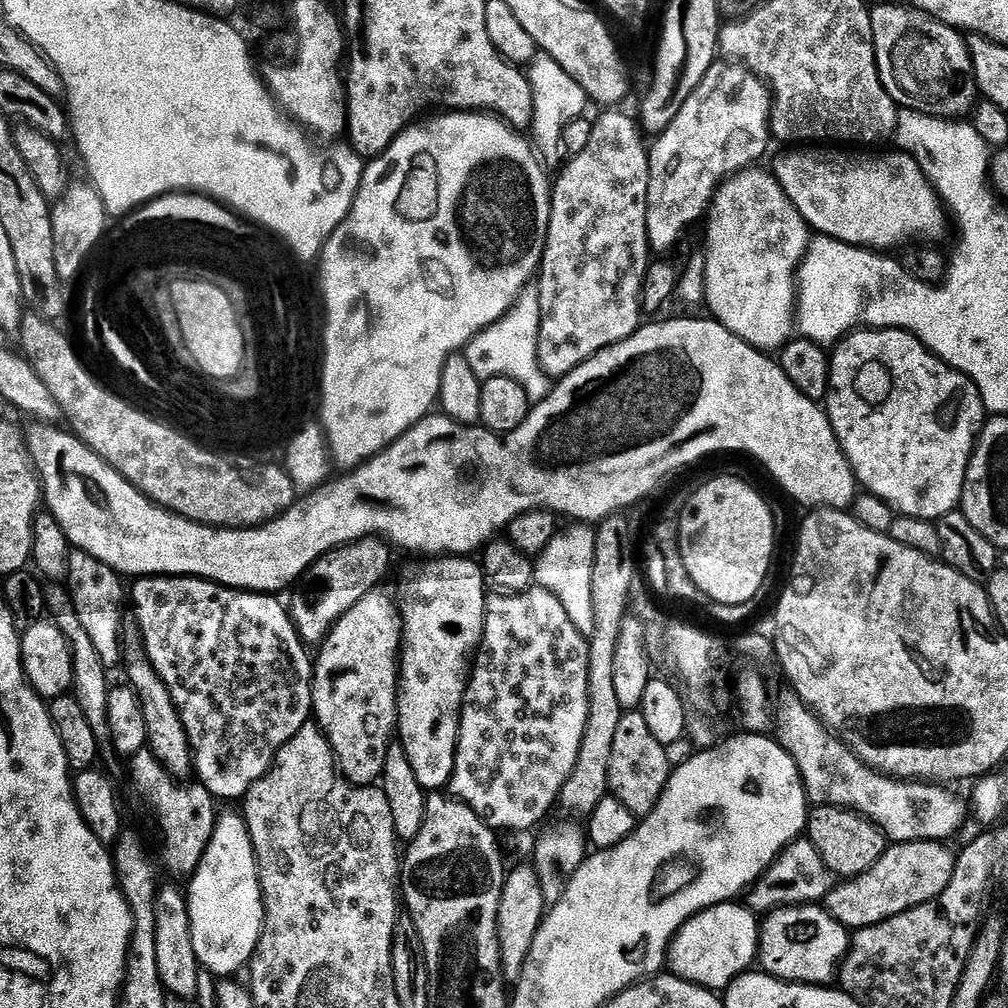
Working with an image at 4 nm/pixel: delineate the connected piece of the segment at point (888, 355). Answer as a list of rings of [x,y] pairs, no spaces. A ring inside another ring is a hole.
[[[878,328],[875,330],[857,330],[844,337],[839,344],[835,345],[830,356],[832,362],[832,373],[830,374],[830,386],[828,387],[828,398],[826,401],[826,411],[828,421],[832,423],[834,434],[840,443],[840,449],[844,451],[844,457],[848,459],[848,465],[856,476],[856,483],[865,493],[881,499],[889,505],[893,512],[901,516],[910,518],[922,518],[938,522],[946,514],[957,511],[960,508],[960,499],[964,493],[964,483],[968,480],[968,463],[972,461],[972,450],[976,447],[976,442],[980,431],[984,429],[986,419],[986,409],[980,389],[969,387],[968,377],[962,375],[958,370],[951,368],[944,360],[939,360],[935,354],[910,332],[904,332],[901,328]],[[969,387],[969,392],[960,400],[960,413],[956,416],[956,428],[947,428],[940,421],[940,411],[959,394],[960,388]]]

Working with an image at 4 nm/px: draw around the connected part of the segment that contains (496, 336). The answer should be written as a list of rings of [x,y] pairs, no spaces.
[[[529,286],[512,303],[512,308],[498,322],[484,328],[468,344],[466,355],[470,370],[483,382],[495,376],[514,378],[526,390],[529,401],[544,400],[550,391],[550,378],[540,364],[538,338],[540,334],[540,293]]]

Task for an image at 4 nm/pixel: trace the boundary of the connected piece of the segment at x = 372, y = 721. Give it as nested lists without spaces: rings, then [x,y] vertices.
[[[377,590],[366,594],[341,616],[322,641],[312,673],[312,711],[330,742],[345,780],[372,786],[383,777],[388,747],[398,728],[398,653],[402,621],[394,600]]]

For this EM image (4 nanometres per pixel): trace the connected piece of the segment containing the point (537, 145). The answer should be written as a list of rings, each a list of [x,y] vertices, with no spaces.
[[[543,54],[537,55],[531,64],[527,65],[526,75],[532,93],[534,94],[534,118],[530,129],[530,140],[534,145],[534,151],[541,164],[545,169],[559,169],[562,164],[563,131],[566,130],[572,120],[583,117],[590,107],[590,99],[583,89],[582,85],[574,82],[574,78],[570,78],[570,74],[566,74],[566,70],[562,70],[562,66],[558,66],[558,62],[554,62],[554,58]]]

